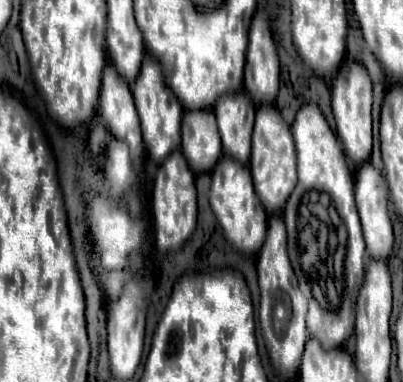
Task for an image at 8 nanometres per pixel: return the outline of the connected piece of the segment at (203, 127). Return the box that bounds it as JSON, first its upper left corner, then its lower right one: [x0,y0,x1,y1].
[181,109,223,173]

